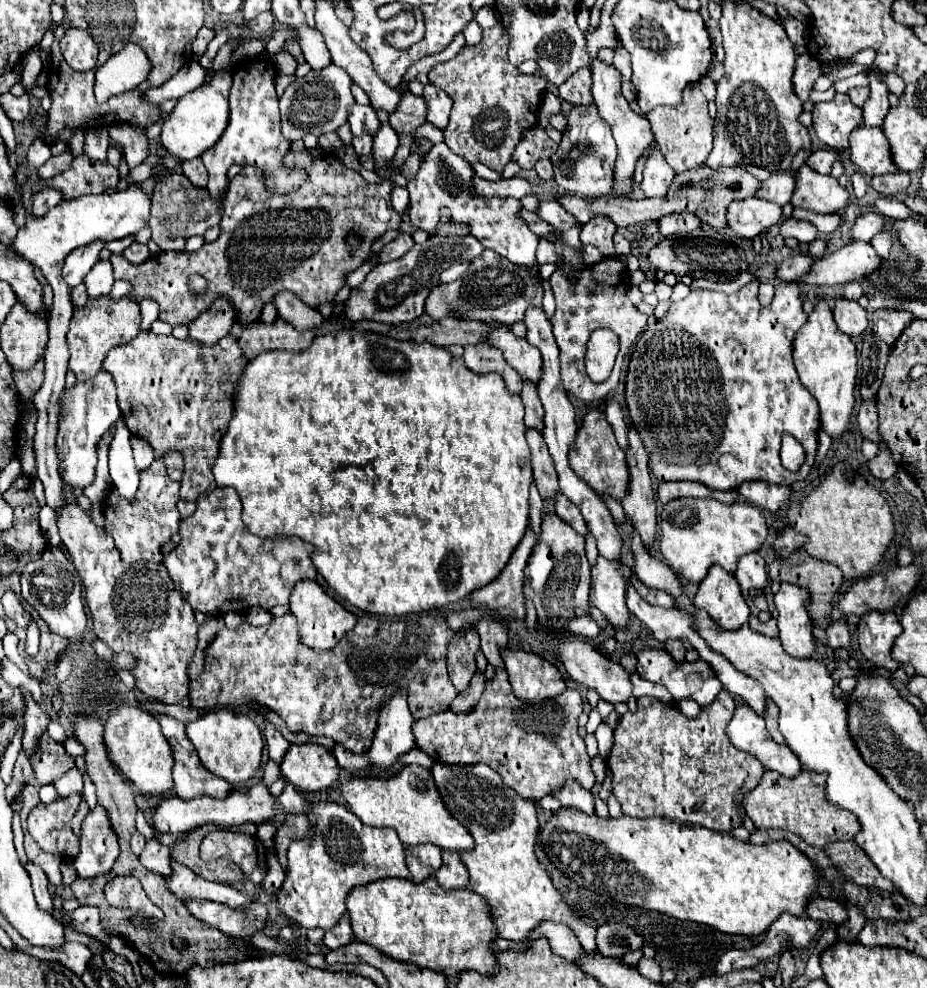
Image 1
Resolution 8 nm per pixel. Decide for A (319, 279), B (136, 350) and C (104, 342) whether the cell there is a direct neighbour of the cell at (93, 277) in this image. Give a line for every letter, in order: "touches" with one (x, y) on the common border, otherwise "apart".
A: touches (112, 268)
B: apart
C: touches (98, 297)

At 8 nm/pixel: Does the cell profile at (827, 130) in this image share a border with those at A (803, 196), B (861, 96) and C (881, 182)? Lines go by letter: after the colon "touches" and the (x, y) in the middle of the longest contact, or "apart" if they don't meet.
A: apart
B: touches (853, 102)
C: apart

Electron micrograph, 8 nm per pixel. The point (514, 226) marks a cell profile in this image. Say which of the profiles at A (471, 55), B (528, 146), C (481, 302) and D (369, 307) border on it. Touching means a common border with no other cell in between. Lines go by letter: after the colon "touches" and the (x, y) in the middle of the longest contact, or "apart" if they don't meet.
A: touches (457, 153)
B: apart
C: touches (508, 259)
D: touches (478, 239)

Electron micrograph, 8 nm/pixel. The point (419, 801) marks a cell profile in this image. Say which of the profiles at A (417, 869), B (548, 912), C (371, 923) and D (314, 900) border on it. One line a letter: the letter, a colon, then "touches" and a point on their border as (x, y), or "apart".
A: touches (424, 843)
B: touches (451, 814)
C: apart
D: touches (374, 825)

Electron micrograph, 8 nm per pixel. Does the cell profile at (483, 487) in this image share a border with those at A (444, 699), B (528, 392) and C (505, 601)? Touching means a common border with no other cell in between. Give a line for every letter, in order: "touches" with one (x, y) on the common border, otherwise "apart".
A: touches (398, 616)
B: touches (524, 411)
C: touches (505, 564)

